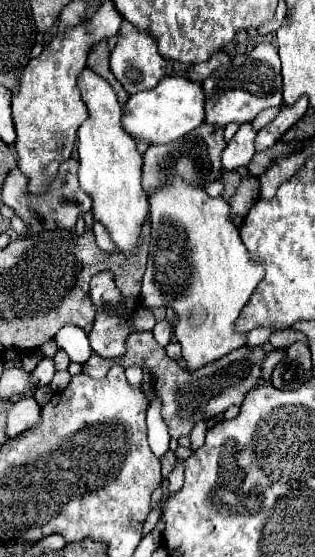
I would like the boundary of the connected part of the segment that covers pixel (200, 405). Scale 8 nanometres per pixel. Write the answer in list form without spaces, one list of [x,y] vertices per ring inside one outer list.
[[[131,333],[127,339],[127,353],[125,357],[121,357],[119,361],[103,361],[101,357],[97,357],[95,353],[91,355],[91,359],[83,365],[83,371],[91,377],[103,377],[109,371],[111,363],[119,363],[123,367],[129,365],[139,365],[139,367],[149,367],[151,375],[155,377],[155,387],[161,393],[163,399],[163,421],[169,427],[169,433],[173,439],[179,439],[183,435],[189,435],[193,425],[197,421],[207,421],[215,415],[225,413],[229,407],[233,405],[241,405],[245,395],[259,385],[261,379],[261,363],[263,363],[263,349],[261,347],[241,347],[231,351],[229,355],[221,357],[219,361],[213,361],[197,371],[185,371],[179,367],[177,361],[169,359],[165,349],[153,339],[153,333]]]

